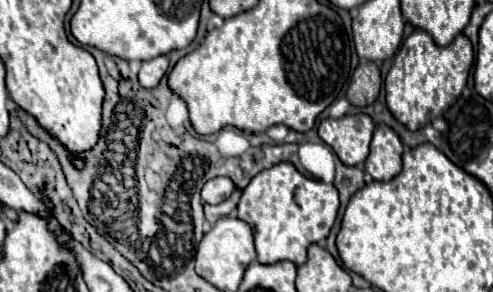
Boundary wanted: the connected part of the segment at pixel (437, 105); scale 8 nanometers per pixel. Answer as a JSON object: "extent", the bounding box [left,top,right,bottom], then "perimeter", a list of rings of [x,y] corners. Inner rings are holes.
{"extent":[385,29,473,131],"perimeter":[[[417,29],[413,31],[397,55],[393,57],[393,67],[385,77],[385,99],[391,115],[403,123],[409,131],[417,131],[431,123],[435,117],[445,113],[451,103],[461,95],[469,71],[473,65],[473,47],[471,41],[461,33],[453,43],[439,47],[433,43],[431,35]]]}

